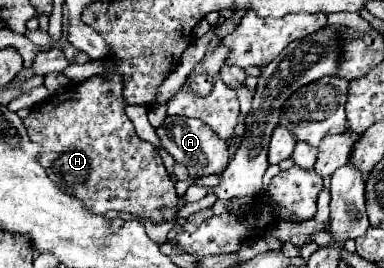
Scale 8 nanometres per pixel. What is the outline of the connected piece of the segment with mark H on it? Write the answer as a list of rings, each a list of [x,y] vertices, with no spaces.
[[[93,76],[71,88],[51,96],[23,120],[29,138],[43,146],[41,166],[63,192],[81,198],[93,212],[107,214],[115,210],[151,218],[153,224],[167,222],[163,208],[177,208],[179,200],[175,184],[167,176],[155,146],[143,142],[125,116],[121,76]]]

